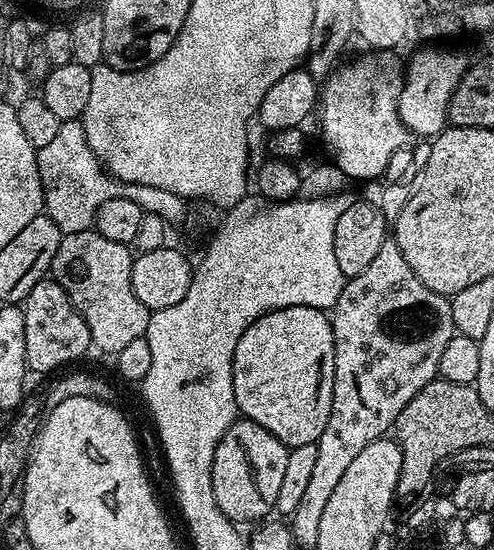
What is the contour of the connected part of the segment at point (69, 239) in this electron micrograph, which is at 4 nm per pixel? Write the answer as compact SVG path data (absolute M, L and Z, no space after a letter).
M84 229L78 233L66 233L59 243L51 268L52 280L58 281L67 291L71 303L76 309L81 310L83 319L89 328L89 339L94 346L97 345L103 352L115 355L128 347L134 339L145 336L149 314L151 310L143 303L139 303L139 295L131 287L131 271L135 253L129 245L115 243L115 239L107 239L93 229Z

